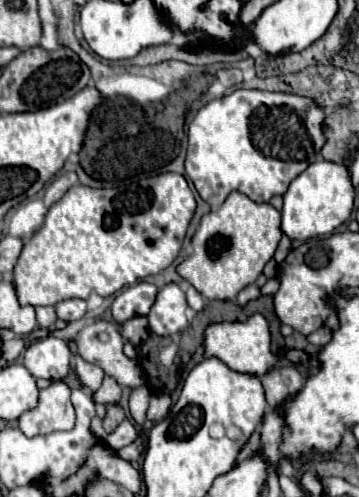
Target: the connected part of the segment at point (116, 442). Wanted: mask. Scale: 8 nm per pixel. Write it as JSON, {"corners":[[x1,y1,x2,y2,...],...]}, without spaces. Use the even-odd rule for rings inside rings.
{"corners":[[125,419,122,424,117,427,117,431,113,435,107,437,107,443,111,449,121,449,129,443,133,443,137,438,137,429,129,419]]}

